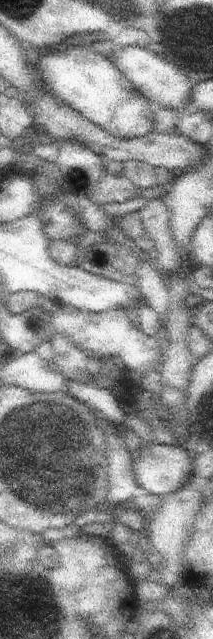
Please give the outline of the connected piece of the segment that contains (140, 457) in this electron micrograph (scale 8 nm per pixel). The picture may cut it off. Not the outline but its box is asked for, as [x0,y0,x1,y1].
[134,440,196,497]

